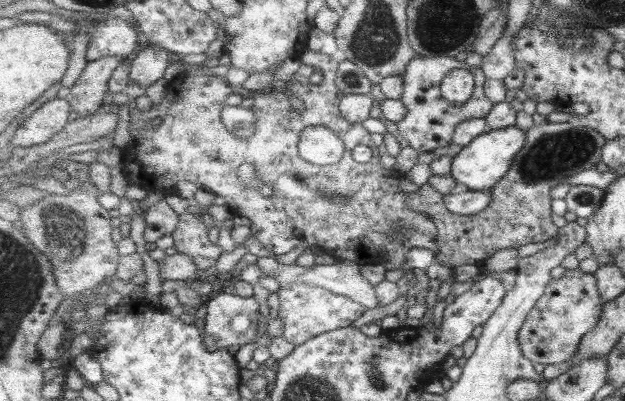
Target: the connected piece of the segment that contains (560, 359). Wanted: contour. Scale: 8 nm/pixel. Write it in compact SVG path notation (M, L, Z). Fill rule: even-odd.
M576 268L567 270L559 279L554 278L521 329L521 346L526 358L545 366L563 367L578 358L586 335L601 324L605 304L596 273L585 273Z

